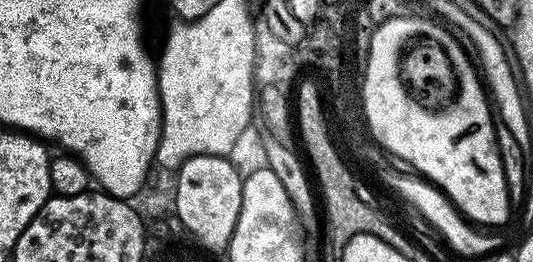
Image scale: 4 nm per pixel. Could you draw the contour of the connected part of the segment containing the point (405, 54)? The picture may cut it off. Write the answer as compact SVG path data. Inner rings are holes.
M427 16L389 20L388 26L370 43L364 95L369 101L370 126L379 138L384 138L389 155L413 166L412 170L444 193L468 222L484 228L498 228L494 226L507 220L510 191L496 143L494 110L465 43L447 25Z

